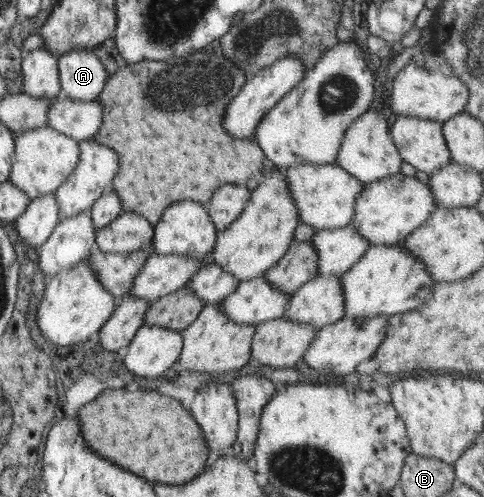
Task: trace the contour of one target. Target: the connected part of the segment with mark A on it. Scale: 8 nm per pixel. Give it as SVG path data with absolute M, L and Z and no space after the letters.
M74 49L58 57L61 96L76 101L97 99L109 78L92 50Z

